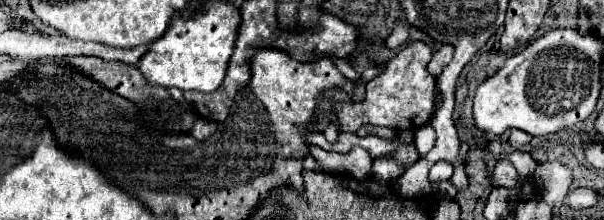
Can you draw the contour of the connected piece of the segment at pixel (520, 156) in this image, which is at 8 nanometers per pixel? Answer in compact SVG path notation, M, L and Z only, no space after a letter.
M516 151L516 153L512 153L512 155L502 155L500 159L510 159L516 167L518 167L518 175L524 179L524 177L532 177L534 175L534 169L536 169L536 161L528 155L528 153L524 153L524 151Z

